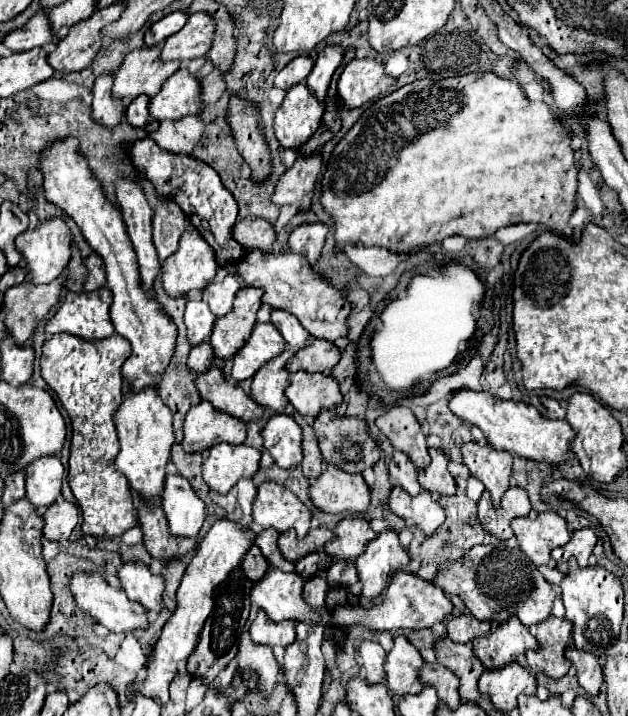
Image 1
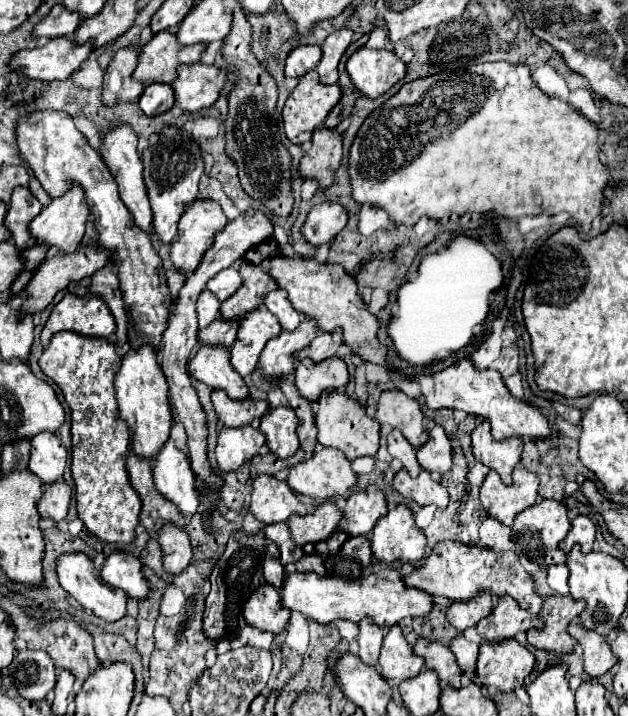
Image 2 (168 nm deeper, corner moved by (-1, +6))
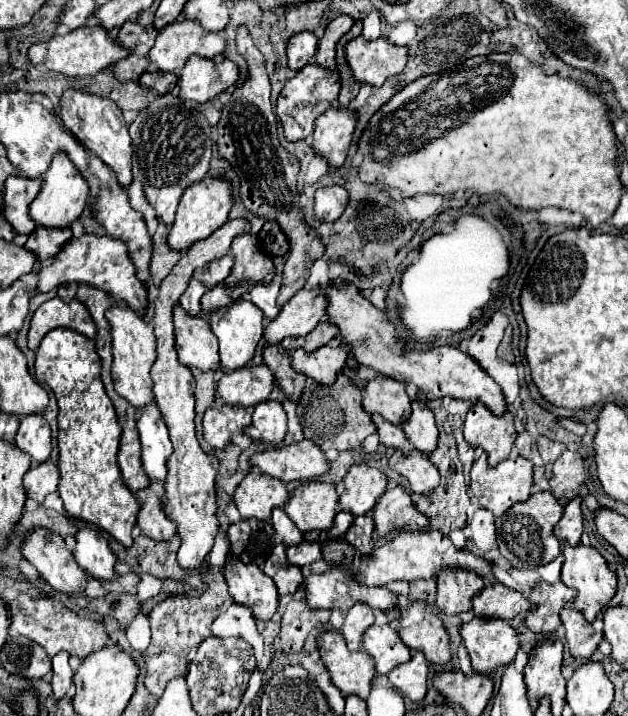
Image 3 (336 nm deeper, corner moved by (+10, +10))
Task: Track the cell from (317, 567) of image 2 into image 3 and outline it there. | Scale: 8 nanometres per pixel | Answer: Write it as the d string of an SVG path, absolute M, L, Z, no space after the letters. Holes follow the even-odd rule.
M302 541L300 545L288 547L286 553L288 553L288 561L290 561L292 565L298 565L298 567L304 567L304 565L308 565L308 563L312 563L312 561L316 561L316 559L322 557L322 553L320 553L320 543L316 543L316 541L314 541L314 543Z

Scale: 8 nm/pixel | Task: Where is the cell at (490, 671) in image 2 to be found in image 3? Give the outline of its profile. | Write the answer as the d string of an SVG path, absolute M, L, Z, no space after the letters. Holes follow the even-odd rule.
M474 617L460 625L460 635L476 673L492 673L496 667L512 663L518 651L516 631L504 619Z

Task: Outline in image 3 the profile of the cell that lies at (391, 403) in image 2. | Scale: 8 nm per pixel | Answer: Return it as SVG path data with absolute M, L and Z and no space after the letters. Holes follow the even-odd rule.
M376 377L364 387L362 407L372 415L380 413L394 425L404 423L404 417L410 417L410 397L406 385L392 381L390 377Z

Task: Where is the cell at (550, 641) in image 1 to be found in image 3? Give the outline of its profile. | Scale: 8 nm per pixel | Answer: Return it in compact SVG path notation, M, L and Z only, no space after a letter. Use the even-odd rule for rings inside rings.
M562 581L536 583L528 597L536 609L526 615L526 627L532 633L554 633L562 625L560 609L564 609L574 597L576 591L566 587Z

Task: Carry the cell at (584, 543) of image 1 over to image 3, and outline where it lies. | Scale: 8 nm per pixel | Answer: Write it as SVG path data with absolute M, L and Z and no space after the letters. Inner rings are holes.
M574 497L572 501L568 501L568 505L564 507L562 519L554 527L554 535L560 541L566 541L570 545L578 545L580 543L580 535L584 531L584 517L582 517L580 503L582 503L580 497Z

